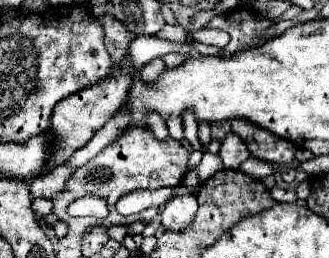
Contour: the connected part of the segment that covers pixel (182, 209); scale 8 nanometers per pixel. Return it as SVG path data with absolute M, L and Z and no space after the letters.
M191 194L171 198L161 210L163 226L165 230L171 230L171 232L181 232L187 226L191 226L195 214L197 214L197 198Z

